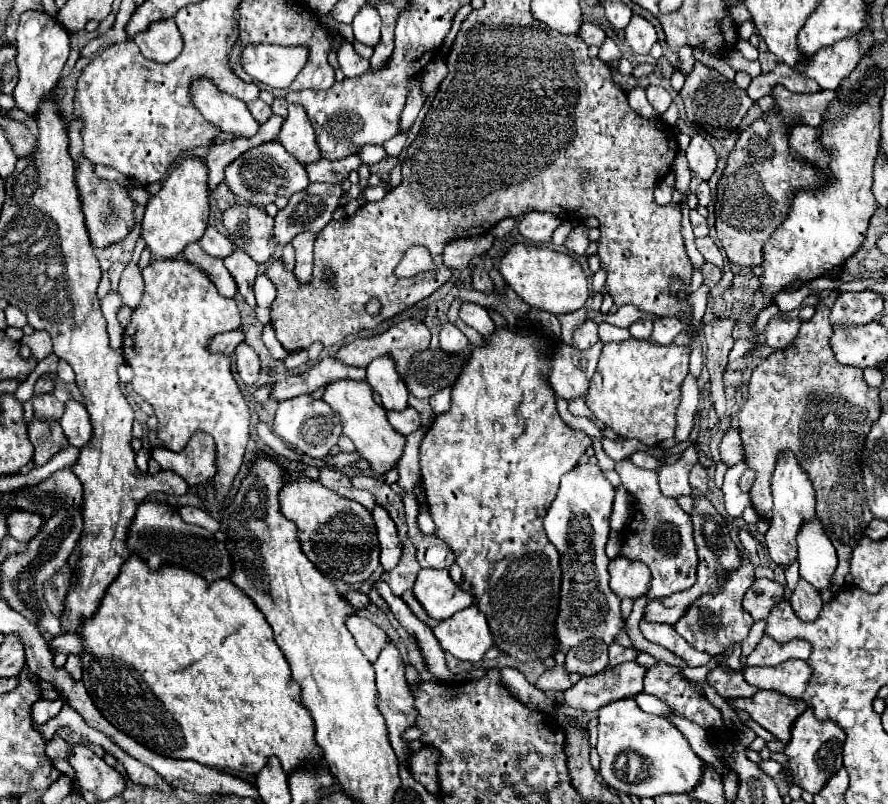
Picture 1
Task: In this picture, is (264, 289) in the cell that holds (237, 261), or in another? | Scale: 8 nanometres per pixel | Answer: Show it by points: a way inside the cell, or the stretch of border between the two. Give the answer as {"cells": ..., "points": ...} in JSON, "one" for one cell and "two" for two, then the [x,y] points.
{"cells":"two","points":[[256,306],[256,297],[254,296],[254,282],[258,273]]}

